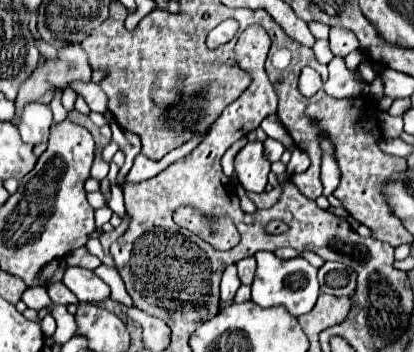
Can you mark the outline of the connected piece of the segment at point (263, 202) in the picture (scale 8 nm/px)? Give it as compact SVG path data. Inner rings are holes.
M275 186L271 192L261 192L261 194L247 192L249 199L256 205L257 209L268 209L281 198L283 188Z

